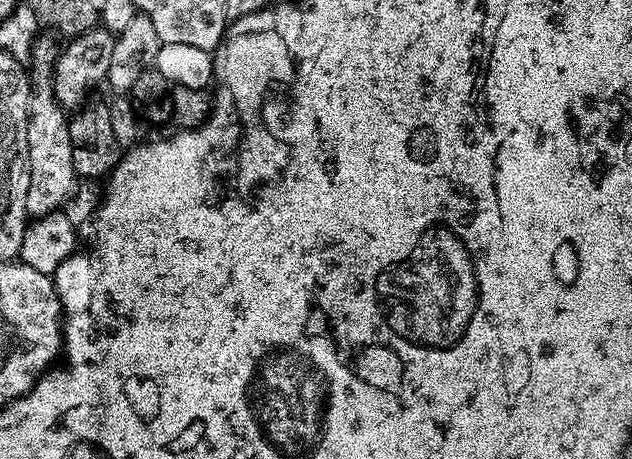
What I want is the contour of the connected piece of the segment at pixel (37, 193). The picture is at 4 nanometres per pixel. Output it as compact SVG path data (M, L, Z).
M45 86L29 98L29 125L27 126L27 156L31 170L31 186L27 190L27 213L36 218L60 212L77 189L79 177L73 165L70 117L53 96L52 87Z

